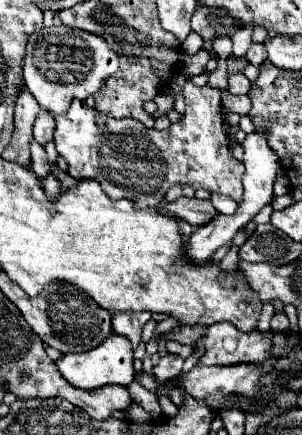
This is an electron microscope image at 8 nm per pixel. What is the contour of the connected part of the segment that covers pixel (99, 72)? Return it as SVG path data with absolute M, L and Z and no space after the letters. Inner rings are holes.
M61 24L59 28L43 28L29 38L23 82L41 108L53 114L65 114L71 100L87 100L93 96L99 88L103 88L105 80L117 72L117 68L119 56L103 38Z

